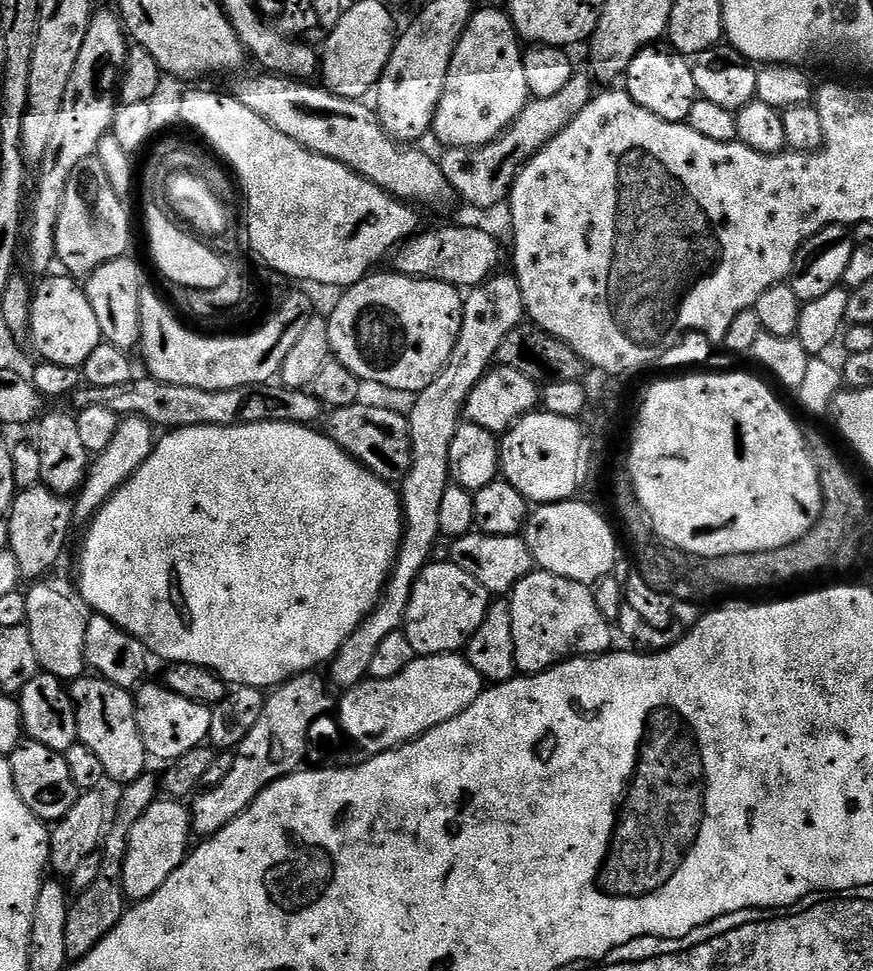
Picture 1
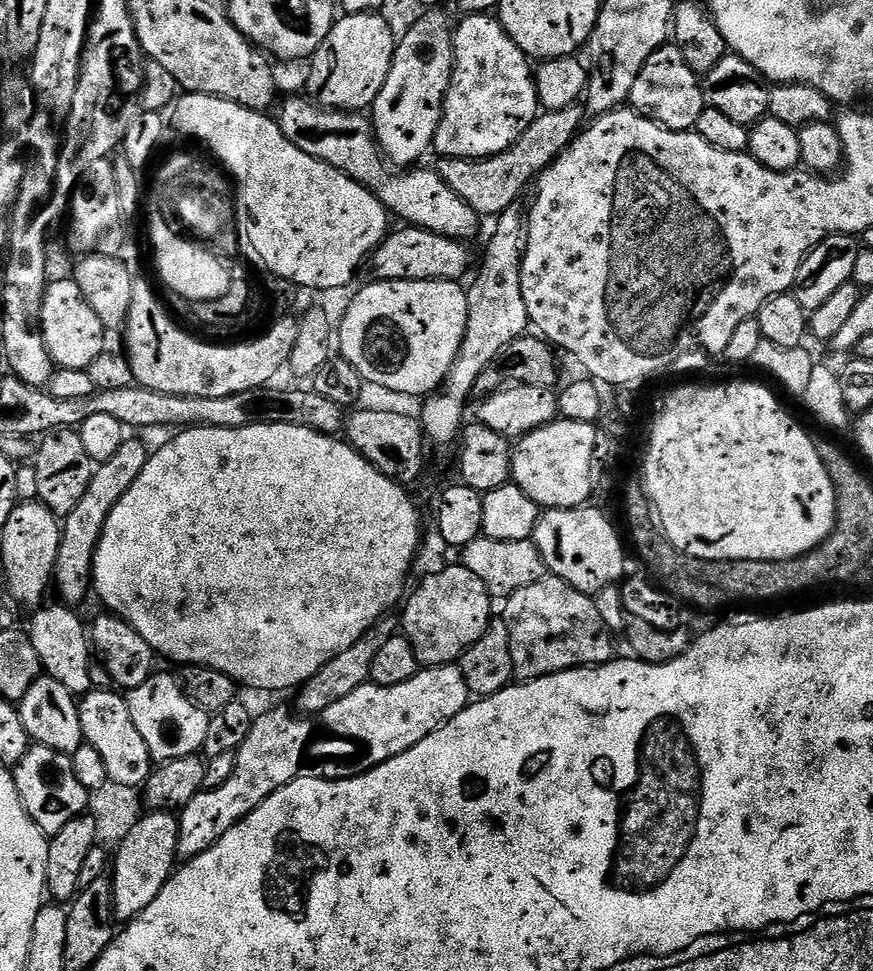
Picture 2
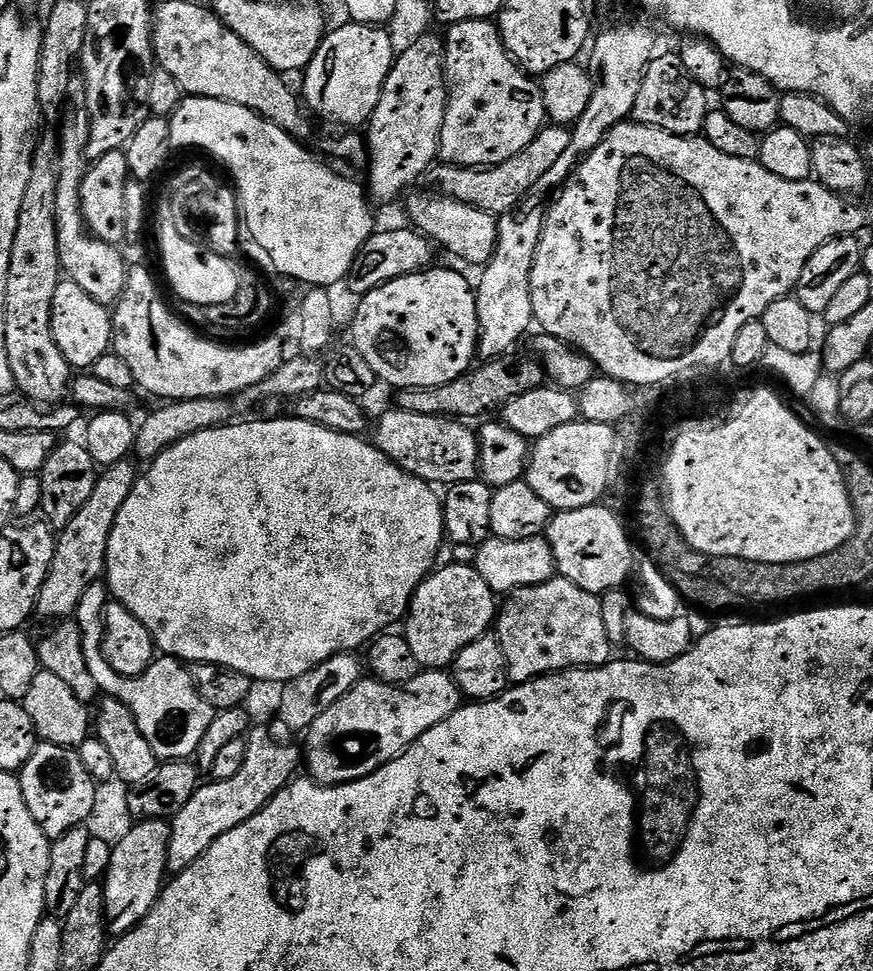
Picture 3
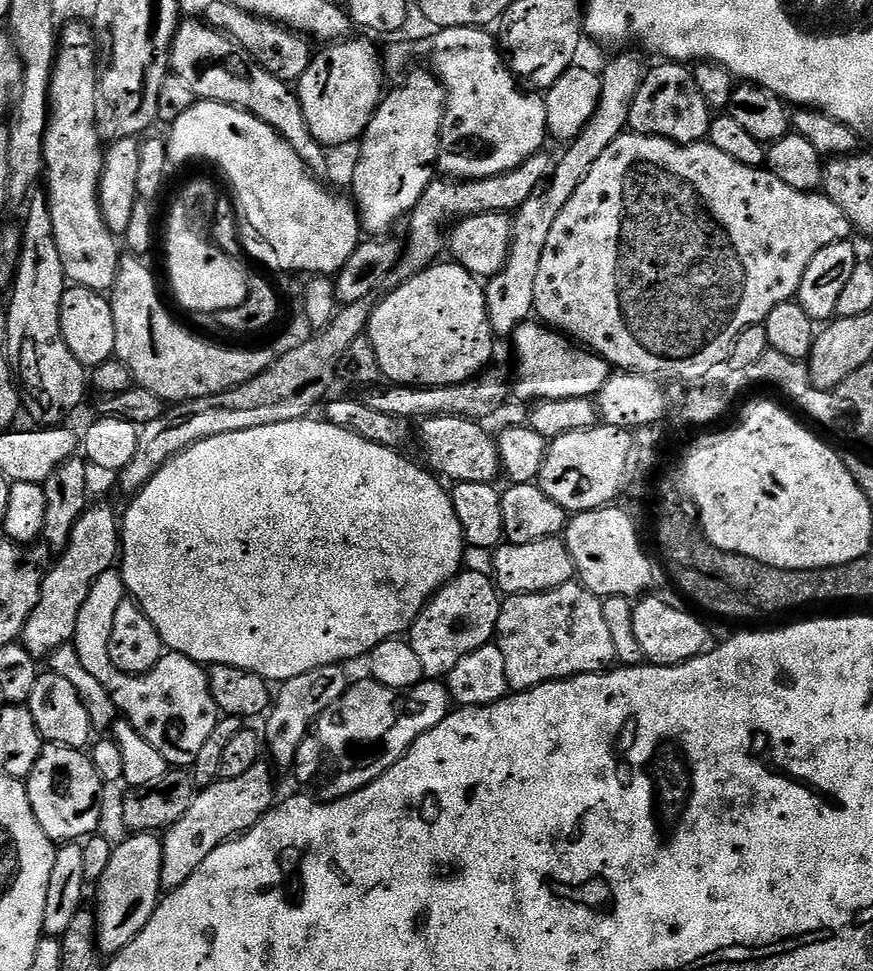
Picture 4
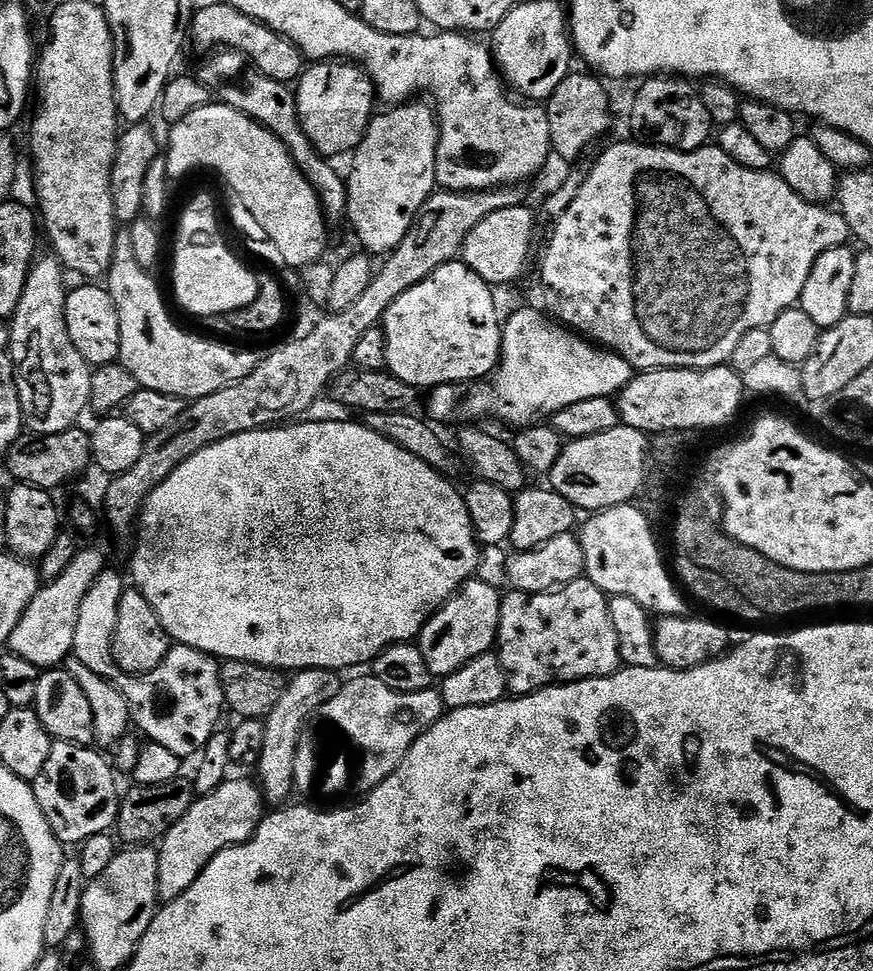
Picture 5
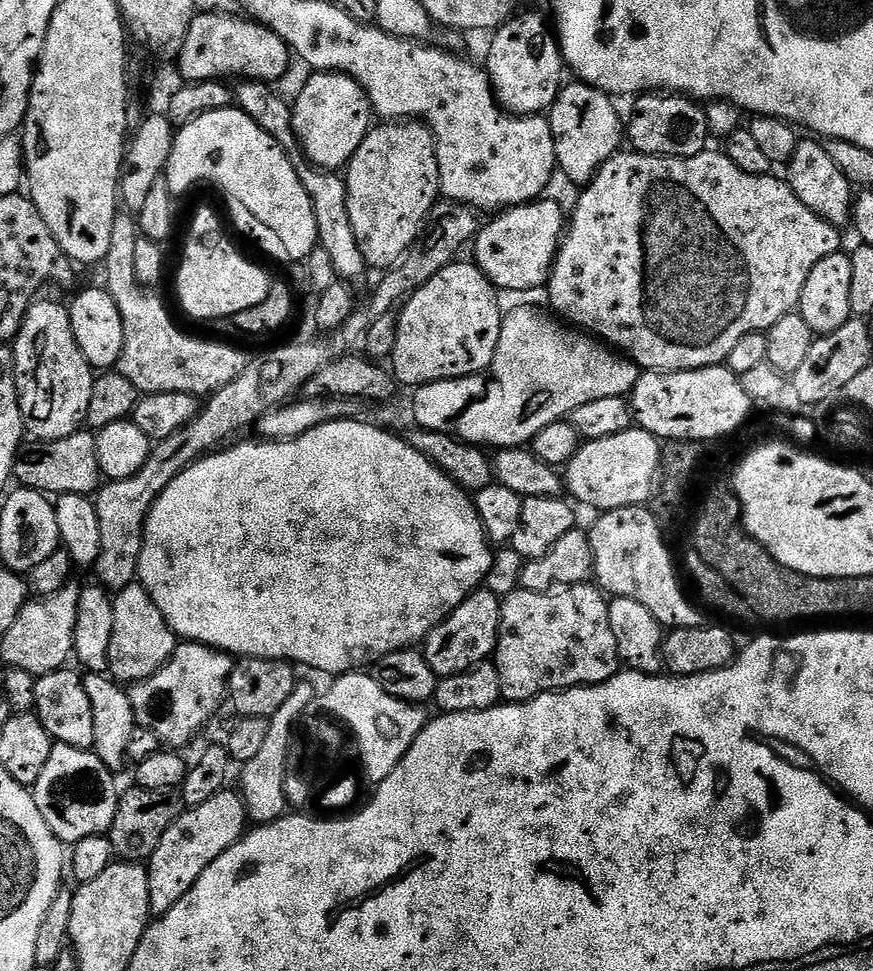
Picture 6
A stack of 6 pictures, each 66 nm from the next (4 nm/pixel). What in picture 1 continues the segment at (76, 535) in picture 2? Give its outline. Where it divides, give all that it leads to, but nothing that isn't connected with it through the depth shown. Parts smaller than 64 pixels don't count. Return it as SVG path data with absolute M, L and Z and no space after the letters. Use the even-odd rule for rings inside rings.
M126 416L121 419L118 434L114 434L110 446L95 453L94 459L88 465L88 477L84 479L74 500L74 520L77 525L87 525L100 508L106 506L108 499L141 468L146 458L150 458L150 454L156 448L157 439L157 429L149 420L137 416Z

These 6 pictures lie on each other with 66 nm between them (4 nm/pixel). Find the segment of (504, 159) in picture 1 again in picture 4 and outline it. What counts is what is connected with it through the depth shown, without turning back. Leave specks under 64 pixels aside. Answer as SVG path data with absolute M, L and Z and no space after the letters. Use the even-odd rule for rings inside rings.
M541 150L533 154L522 166L481 180L458 180L455 178L436 178L418 198L418 206L407 217L408 244L403 245L400 260L392 271L390 280L393 285L405 284L410 278L422 274L441 259L446 252L446 233L453 222L466 216L477 216L487 212L515 213L517 208L538 190L540 185L552 175L553 157Z

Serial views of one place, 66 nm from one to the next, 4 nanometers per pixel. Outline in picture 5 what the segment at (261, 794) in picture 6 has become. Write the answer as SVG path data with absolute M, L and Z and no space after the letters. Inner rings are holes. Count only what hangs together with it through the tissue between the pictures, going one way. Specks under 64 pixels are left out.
M306 668L295 673L296 676L287 681L282 698L278 698L278 706L270 710L264 720L266 738L262 742L262 758L258 765L258 783L264 794L264 803L268 806L284 806L289 803L288 795L293 795L295 789L294 758L298 749L300 732L305 724L313 718L318 708L330 698L340 693L342 680L335 671L326 668Z

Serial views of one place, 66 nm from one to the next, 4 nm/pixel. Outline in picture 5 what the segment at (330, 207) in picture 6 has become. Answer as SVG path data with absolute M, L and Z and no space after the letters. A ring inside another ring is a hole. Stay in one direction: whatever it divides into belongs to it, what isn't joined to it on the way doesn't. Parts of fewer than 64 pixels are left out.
M216 50L194 76L217 101L230 105L234 110L249 116L255 124L261 124L270 130L286 146L294 166L310 182L314 194L320 199L324 208L324 219L329 222L343 221L348 215L348 182L335 168L329 157L322 155L314 142L306 138L306 130L302 130L302 122L298 114L295 91L289 85L270 78L264 72L250 66L250 61L243 52L235 50Z

